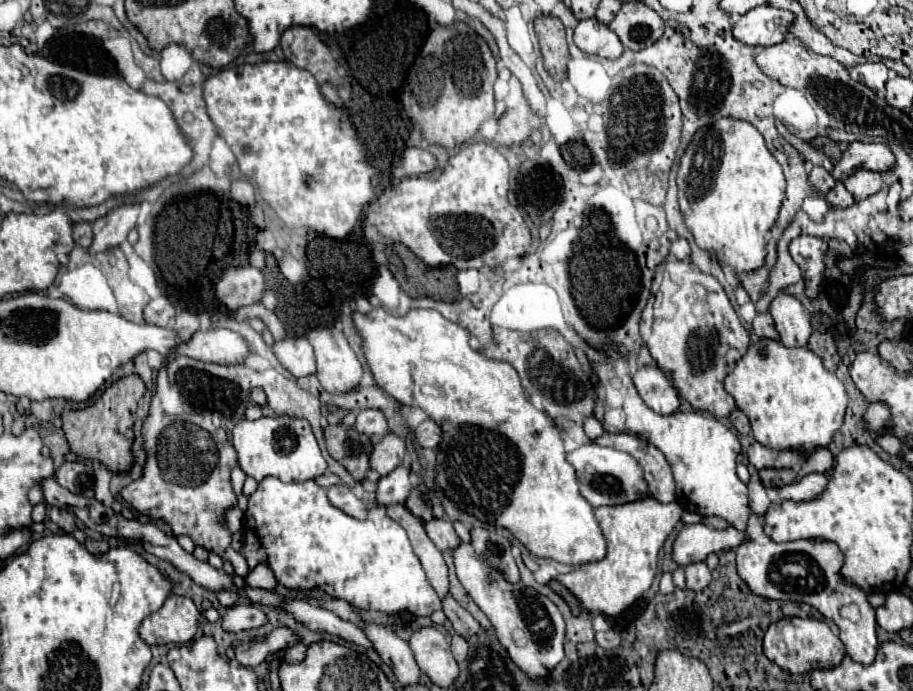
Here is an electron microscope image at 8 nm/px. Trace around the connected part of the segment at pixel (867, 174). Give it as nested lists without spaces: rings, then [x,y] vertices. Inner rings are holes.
[[[858,169],[856,173],[852,173],[846,181],[844,181],[846,189],[854,195],[856,201],[866,199],[870,195],[874,195],[876,191],[882,189],[882,177],[876,171],[868,171],[868,169]]]

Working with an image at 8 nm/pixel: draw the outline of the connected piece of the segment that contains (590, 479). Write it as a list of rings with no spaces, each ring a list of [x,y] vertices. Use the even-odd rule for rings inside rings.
[[[588,443],[588,445],[582,445],[576,451],[568,453],[566,459],[576,471],[580,495],[592,507],[618,505],[618,503],[626,503],[626,501],[634,501],[636,497],[648,493],[648,485],[642,477],[642,469],[640,469],[638,461],[624,451],[618,451],[612,447],[600,447],[596,443]]]

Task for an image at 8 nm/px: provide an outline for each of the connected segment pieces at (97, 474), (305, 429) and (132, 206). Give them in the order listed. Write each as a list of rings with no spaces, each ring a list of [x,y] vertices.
[[[103,464],[94,468],[94,497],[95,499],[114,499],[110,491],[112,473]]]
[[[290,415],[260,417],[256,421],[242,419],[232,431],[232,445],[238,453],[238,465],[256,481],[264,479],[266,475],[278,477],[284,483],[308,481],[324,475],[328,469],[306,419],[296,419]]]
[[[124,203],[108,211],[108,215],[96,219],[94,221],[94,241],[88,251],[98,253],[108,247],[116,247],[124,243],[128,231],[136,225],[138,211],[140,211],[140,203]]]

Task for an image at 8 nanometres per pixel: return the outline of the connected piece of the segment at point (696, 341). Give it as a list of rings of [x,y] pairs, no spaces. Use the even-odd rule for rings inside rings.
[[[664,261],[656,267],[654,277],[654,315],[650,331],[642,331],[642,339],[650,349],[654,361],[672,375],[674,385],[680,389],[680,397],[694,409],[708,411],[716,419],[724,419],[736,407],[734,399],[724,391],[724,377],[732,371],[734,363],[746,353],[750,337],[742,327],[736,311],[732,309],[722,285],[708,273],[702,273],[688,261]]]

